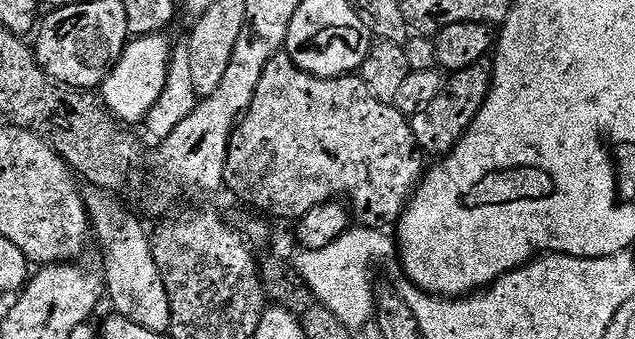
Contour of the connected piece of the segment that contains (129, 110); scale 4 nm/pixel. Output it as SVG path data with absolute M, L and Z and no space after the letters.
M167 35L141 36L129 39L124 53L112 65L111 72L102 85L104 107L121 125L143 125L152 107L162 98L167 86L168 64L171 62L173 45L168 44Z

